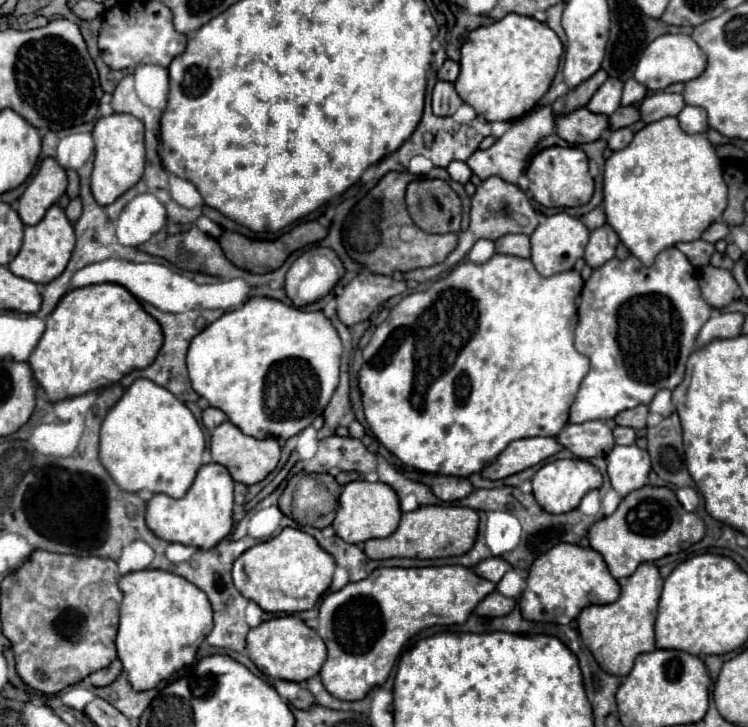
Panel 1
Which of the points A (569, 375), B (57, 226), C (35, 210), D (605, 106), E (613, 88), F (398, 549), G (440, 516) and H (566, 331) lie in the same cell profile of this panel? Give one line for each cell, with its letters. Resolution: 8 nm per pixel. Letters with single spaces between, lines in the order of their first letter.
A H
B
C
D E
F G

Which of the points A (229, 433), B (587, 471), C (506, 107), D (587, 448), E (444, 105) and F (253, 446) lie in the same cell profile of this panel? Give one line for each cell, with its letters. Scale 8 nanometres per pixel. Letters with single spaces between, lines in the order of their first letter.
A F
B
C
D
E

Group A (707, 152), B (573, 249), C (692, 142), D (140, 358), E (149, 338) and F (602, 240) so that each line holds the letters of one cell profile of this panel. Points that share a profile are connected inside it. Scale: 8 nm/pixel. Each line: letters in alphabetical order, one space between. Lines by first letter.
A C
B
D E
F

